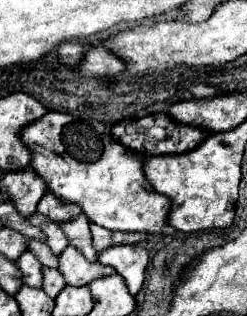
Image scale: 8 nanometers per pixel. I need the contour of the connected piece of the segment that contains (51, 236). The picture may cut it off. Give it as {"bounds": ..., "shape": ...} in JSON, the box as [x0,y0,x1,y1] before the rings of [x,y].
{"bounds":[30,213,68,255],"shape":[[[34,213],[34,215],[30,217],[30,223],[36,225],[36,227],[40,227],[40,229],[46,233],[46,245],[52,249],[54,255],[60,255],[60,253],[68,247],[68,239],[66,239],[66,235],[62,233],[62,229],[60,229],[58,223],[50,221],[48,217],[42,217],[40,213]]]}

